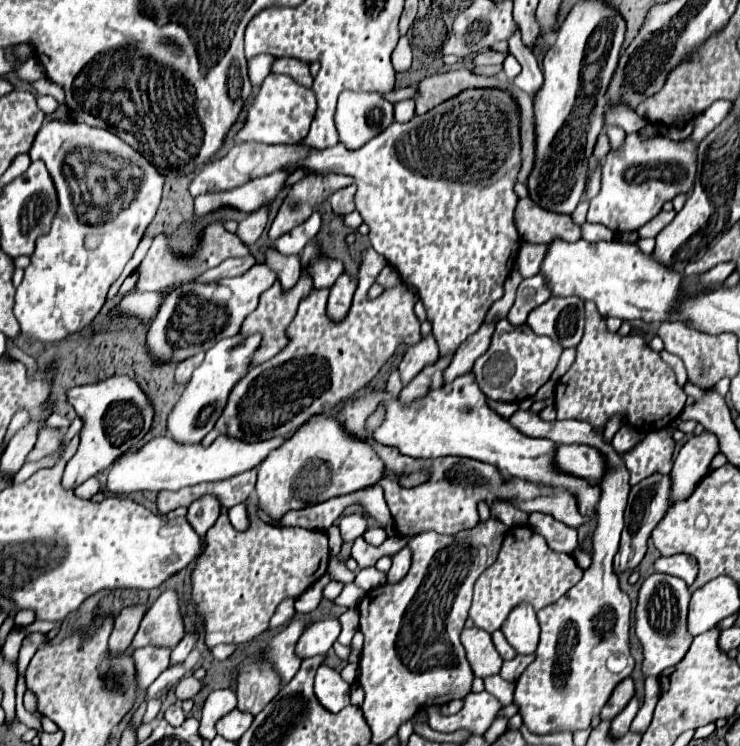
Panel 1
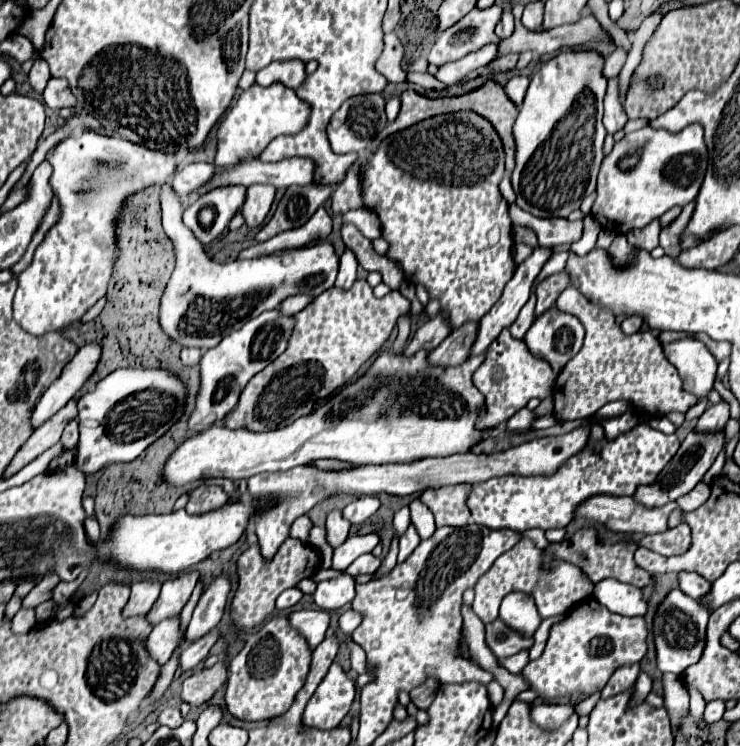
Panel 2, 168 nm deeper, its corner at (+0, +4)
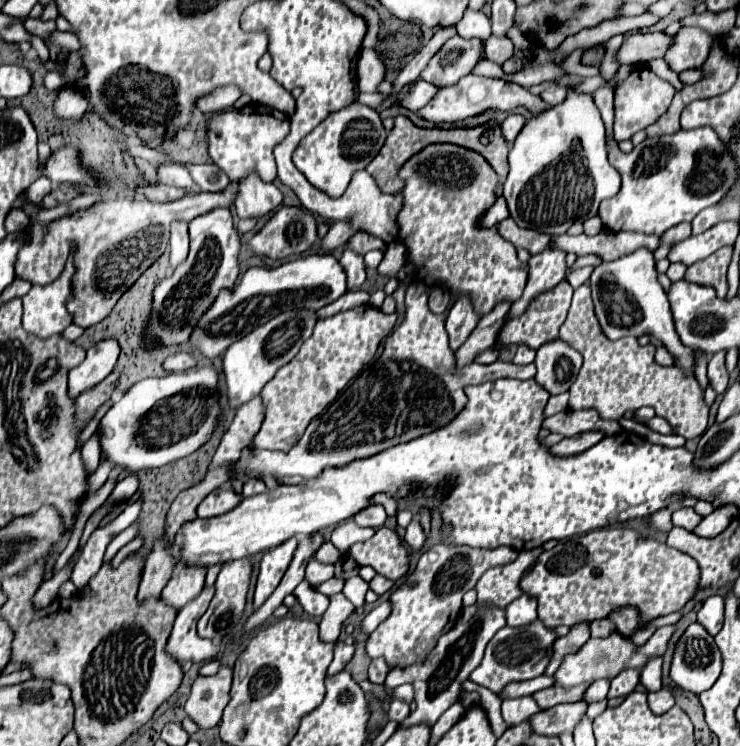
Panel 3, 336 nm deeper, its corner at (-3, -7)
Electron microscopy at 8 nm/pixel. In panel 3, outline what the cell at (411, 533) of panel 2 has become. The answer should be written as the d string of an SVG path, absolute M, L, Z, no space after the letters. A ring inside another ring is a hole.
M412 518L412 522L408 524L404 540L406 540L406 544L408 544L412 550L420 550L420 548L422 548L422 544L424 544L424 540L426 540L426 534L424 534L418 518Z

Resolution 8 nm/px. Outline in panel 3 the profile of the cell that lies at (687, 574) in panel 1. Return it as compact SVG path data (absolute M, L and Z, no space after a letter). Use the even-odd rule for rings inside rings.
M710 596L698 612L698 622L706 628L710 636L716 636L716 632L720 632L722 628L722 620L724 620L724 600L722 596Z

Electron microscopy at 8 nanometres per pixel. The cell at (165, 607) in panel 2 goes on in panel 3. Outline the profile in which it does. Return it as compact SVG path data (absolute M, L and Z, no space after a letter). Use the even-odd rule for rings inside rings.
M184 568L176 570L168 584L164 586L164 600L172 604L174 608L182 608L186 602L196 598L200 590L204 588L204 578L206 578L206 568Z

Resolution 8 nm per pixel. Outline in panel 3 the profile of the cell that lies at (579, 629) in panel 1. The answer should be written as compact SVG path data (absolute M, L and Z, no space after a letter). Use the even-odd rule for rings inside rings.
M676 626L658 628L656 634L654 634L642 648L634 646L634 644L630 642L630 638L624 638L624 636L618 634L618 632L610 634L608 638L590 638L580 652L570 654L570 656L564 658L562 666L560 666L558 672L554 674L556 686L576 686L576 684L592 682L592 680L600 680L600 678L612 680L622 668L642 668L648 658L652 658L652 656L662 656L662 654L666 652L668 642L670 642L674 630L676 630Z

